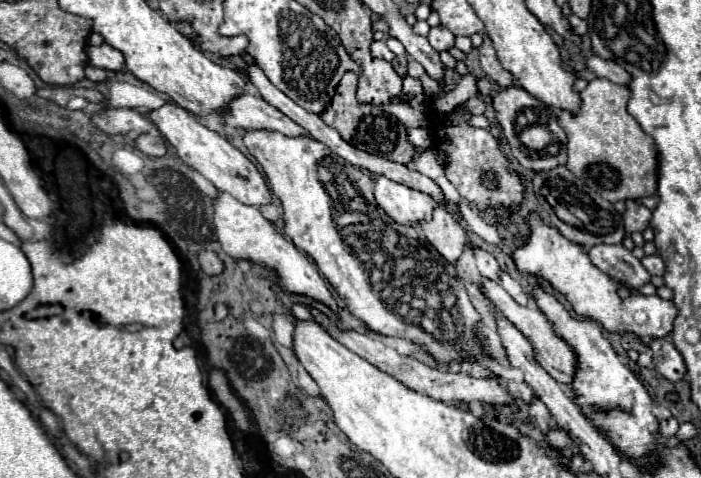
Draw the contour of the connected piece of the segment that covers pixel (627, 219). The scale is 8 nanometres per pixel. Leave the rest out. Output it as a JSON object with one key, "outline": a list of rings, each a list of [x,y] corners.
{"outline":[[[628,200],[626,202],[626,212],[622,214],[622,218],[624,218],[626,232],[632,234],[632,232],[642,232],[642,230],[646,230],[650,226],[652,212],[646,206]]]}

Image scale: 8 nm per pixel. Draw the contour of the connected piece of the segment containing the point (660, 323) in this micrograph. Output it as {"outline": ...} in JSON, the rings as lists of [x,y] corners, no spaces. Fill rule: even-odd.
{"outline":[[[530,214],[532,232],[526,244],[520,244],[514,252],[514,262],[522,272],[538,274],[548,280],[558,292],[562,292],[576,314],[600,322],[610,332],[634,332],[638,338],[664,338],[672,332],[672,322],[678,314],[674,302],[654,296],[642,296],[636,290],[630,292],[630,298],[622,300],[616,292],[620,284],[602,274],[582,250],[582,246],[562,238],[558,230],[546,226],[538,214]]]}

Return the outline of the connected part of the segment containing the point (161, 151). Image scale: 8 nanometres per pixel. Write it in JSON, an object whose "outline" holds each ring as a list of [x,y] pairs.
{"outline":[[[140,134],[136,138],[136,148],[146,156],[164,156],[166,154],[164,138],[152,136],[152,134]]]}

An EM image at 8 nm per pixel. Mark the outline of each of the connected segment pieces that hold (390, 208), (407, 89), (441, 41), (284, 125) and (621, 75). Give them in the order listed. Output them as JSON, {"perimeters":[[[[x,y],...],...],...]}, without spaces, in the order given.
{"perimeters":[[[[378,176],[374,182],[374,198],[378,206],[394,220],[404,226],[414,226],[420,220],[430,218],[436,202],[430,194],[412,190],[404,184],[388,180],[386,176]]],[[[406,76],[403,79],[403,88],[402,88],[402,94],[400,97],[393,98],[393,103],[400,103],[403,101],[407,101],[414,97],[415,95],[422,94],[423,88],[421,85],[421,82],[413,77]]],[[[434,26],[434,28],[430,28],[430,32],[428,32],[428,42],[432,44],[432,48],[434,50],[448,50],[448,48],[452,48],[454,46],[454,34],[446,28],[446,26]]],[[[244,88],[240,96],[232,98],[220,112],[220,118],[228,126],[238,126],[244,130],[264,128],[264,130],[278,130],[286,136],[306,134],[306,130],[302,130],[294,120],[286,118],[286,114],[276,110],[262,96],[258,96],[256,90],[250,88]]],[[[588,56],[584,60],[584,64],[598,78],[606,78],[606,80],[616,82],[616,84],[628,84],[630,82],[630,74],[626,74],[626,70],[612,60],[604,60],[604,58],[598,58],[598,56]]]]}

